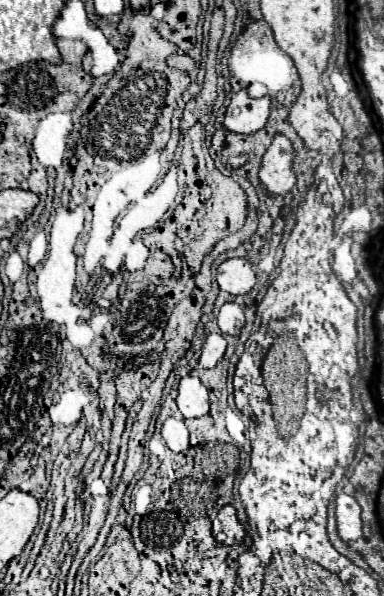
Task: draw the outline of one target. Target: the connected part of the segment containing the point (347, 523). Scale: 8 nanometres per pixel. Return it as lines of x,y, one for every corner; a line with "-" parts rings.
344,492
336,496
336,524
338,524
338,536
344,542
354,542
362,536
360,506
352,496

